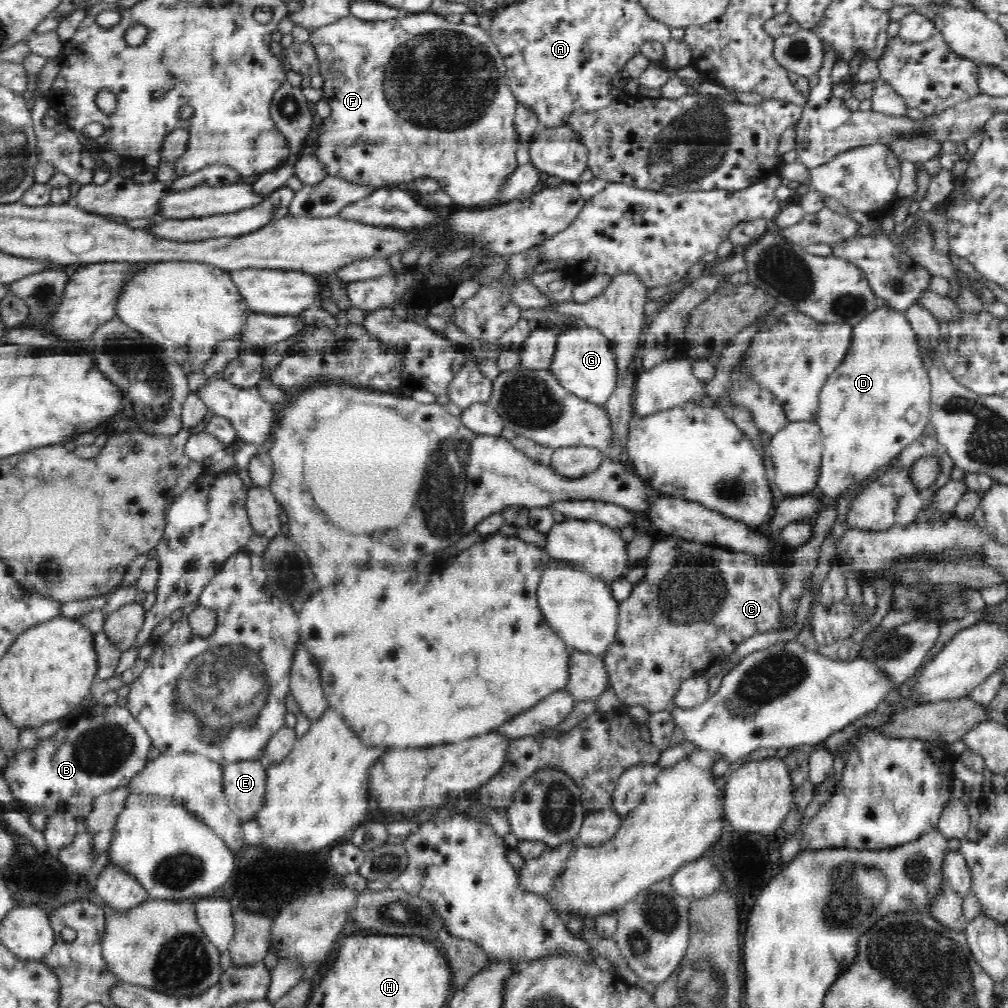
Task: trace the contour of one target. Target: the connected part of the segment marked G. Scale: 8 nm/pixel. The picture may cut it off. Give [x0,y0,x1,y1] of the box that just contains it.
[549,325,617,406]

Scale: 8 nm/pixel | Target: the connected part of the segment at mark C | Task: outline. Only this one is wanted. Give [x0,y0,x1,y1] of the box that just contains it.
[604,536,782,713]

